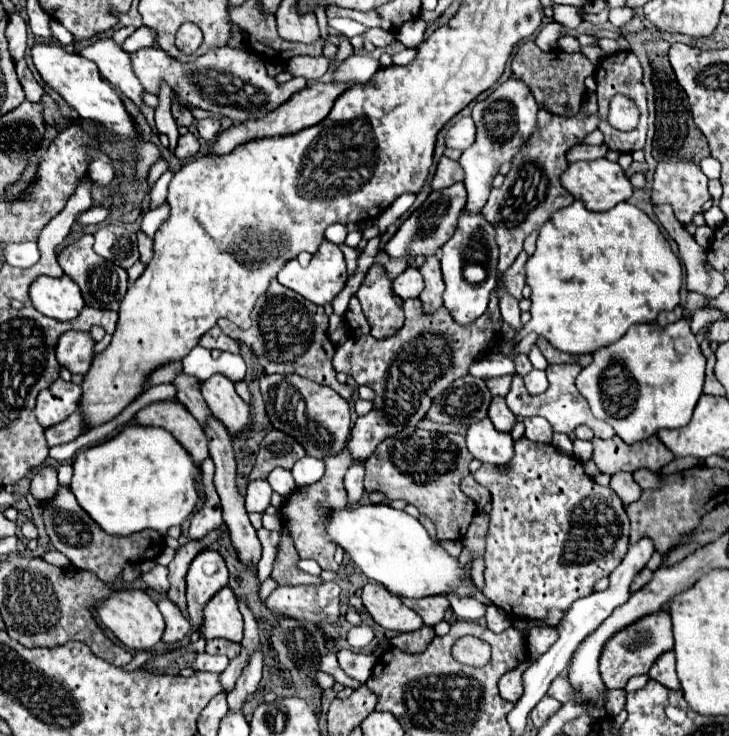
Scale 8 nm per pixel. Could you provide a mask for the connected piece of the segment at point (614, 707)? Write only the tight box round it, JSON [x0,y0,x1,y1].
[608,690,626,718]

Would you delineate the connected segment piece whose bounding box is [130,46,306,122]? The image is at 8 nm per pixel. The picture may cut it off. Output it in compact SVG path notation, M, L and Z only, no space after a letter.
M156 46L132 52L130 60L136 78L142 82L146 92L158 94L158 82L166 80L182 106L196 106L212 114L226 116L232 122L264 118L268 112L288 102L290 96L306 88L304 78L292 78L290 82L278 84L268 76L264 62L256 54L248 54L244 48L232 46L212 48L186 64L172 60L162 48Z

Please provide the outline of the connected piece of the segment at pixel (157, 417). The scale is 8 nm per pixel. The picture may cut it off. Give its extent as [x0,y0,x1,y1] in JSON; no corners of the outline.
[134,400,208,464]

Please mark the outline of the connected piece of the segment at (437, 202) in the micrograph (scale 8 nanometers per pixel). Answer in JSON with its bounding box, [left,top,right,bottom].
[384,182,468,258]

